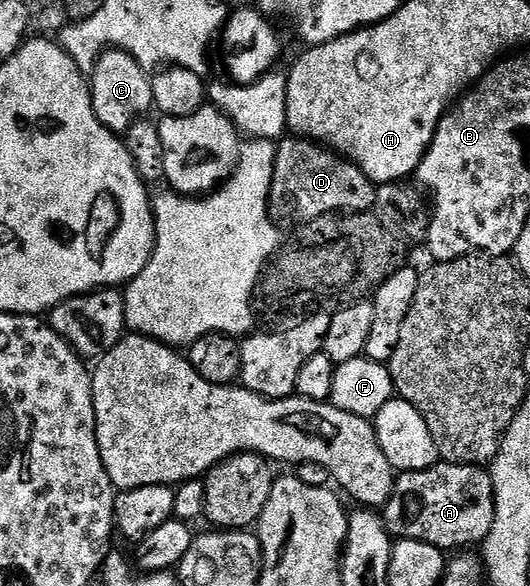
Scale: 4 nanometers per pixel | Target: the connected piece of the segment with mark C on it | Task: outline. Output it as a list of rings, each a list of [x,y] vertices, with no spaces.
[[[110,48],[102,52],[91,73],[91,91],[95,118],[107,130],[125,134],[133,123],[153,108],[153,81],[150,73],[135,57],[122,48]]]

